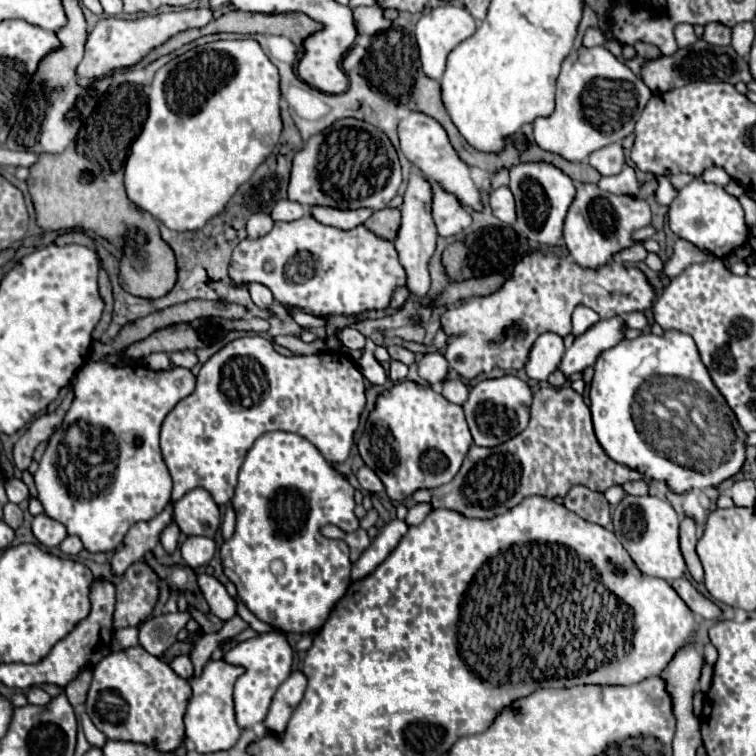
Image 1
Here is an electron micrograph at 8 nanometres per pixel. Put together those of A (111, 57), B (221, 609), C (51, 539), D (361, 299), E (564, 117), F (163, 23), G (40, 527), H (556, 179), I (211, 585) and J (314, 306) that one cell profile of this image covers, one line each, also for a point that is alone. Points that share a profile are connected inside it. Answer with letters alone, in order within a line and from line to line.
A F
B I
C G
D J
E
H

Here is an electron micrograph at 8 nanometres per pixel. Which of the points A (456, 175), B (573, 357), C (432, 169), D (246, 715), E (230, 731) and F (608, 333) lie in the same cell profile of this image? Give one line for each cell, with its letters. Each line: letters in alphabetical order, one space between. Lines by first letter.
A C
B F
D
E

